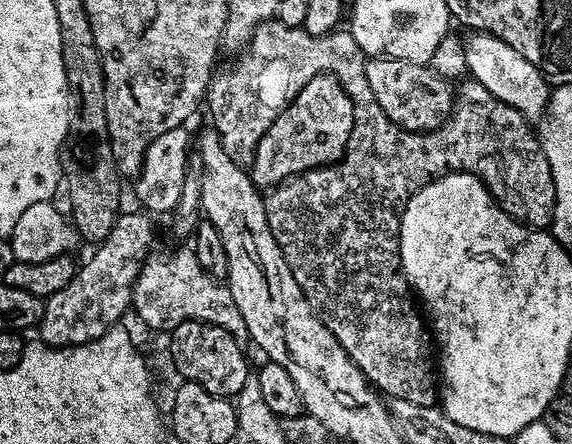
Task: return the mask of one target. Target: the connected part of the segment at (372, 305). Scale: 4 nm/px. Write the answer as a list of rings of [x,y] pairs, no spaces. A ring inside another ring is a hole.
[[[275,18],[264,21],[256,27],[247,49],[235,57],[236,65],[213,75],[206,93],[206,108],[208,104],[208,112],[212,115],[211,127],[219,134],[226,154],[230,154],[234,162],[251,165],[258,142],[262,134],[266,134],[274,118],[282,114],[284,107],[296,97],[302,86],[306,86],[306,82],[310,82],[310,78],[320,72],[335,73],[340,64],[336,56],[344,56],[344,68],[352,76],[345,75],[342,83],[354,102],[355,128],[350,134],[344,157],[337,165],[329,165],[314,172],[303,172],[300,176],[290,177],[283,184],[277,184],[264,196],[266,222],[270,226],[270,234],[274,234],[274,242],[278,242],[294,274],[294,282],[298,282],[302,294],[306,294],[306,302],[310,302],[320,321],[330,330],[330,334],[334,334],[336,341],[346,350],[346,354],[355,362],[369,384],[385,397],[393,396],[396,400],[405,400],[408,403],[405,405],[413,409],[430,408],[438,400],[434,348],[430,343],[430,332],[421,309],[408,301],[410,289],[408,279],[400,271],[400,260],[392,260],[388,252],[376,252],[380,244],[372,240],[372,228],[364,228],[364,232],[360,232],[360,236],[364,236],[368,244],[356,244],[360,236],[348,236],[348,240],[340,240],[340,236],[344,236],[340,228],[356,228],[356,224],[360,224],[360,220],[368,220],[372,212],[388,220],[388,212],[396,216],[396,204],[400,204],[400,196],[410,196],[408,192],[414,195],[412,188],[416,191],[422,190],[430,181],[462,172],[478,176],[500,209],[514,217],[519,224],[527,224],[529,228],[537,230],[548,230],[551,229],[556,209],[554,178],[550,174],[550,162],[546,160],[524,160],[524,176],[520,176],[520,168],[516,168],[512,160],[504,160],[504,140],[508,140],[508,132],[516,132],[516,128],[508,124],[508,116],[516,116],[518,110],[500,101],[473,78],[465,79],[459,85],[461,88],[458,88],[454,111],[436,131],[407,132],[390,122],[382,106],[378,106],[378,102],[370,94],[364,69],[364,53],[350,43],[347,35],[340,35],[339,31],[335,31],[329,32],[327,36],[315,36],[303,26],[291,28]]]

